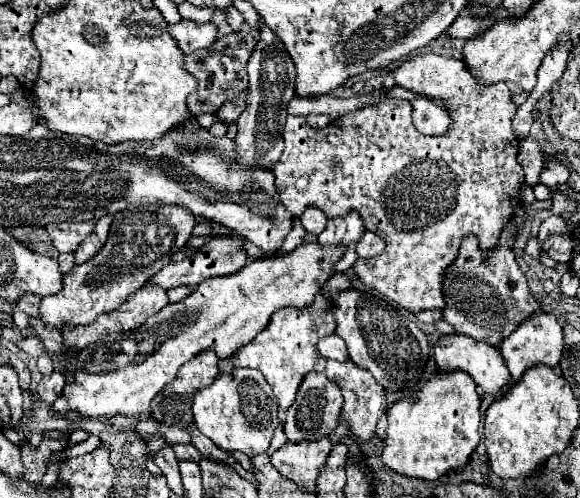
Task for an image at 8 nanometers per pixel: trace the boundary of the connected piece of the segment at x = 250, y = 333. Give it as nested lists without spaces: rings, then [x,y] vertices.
[[[302,242],[288,254],[250,258],[236,274],[208,278],[182,302],[166,304],[144,326],[100,338],[92,348],[80,350],[76,374],[50,406],[52,414],[66,416],[76,412],[86,418],[122,414],[150,420],[152,398],[176,378],[182,364],[208,348],[216,350],[218,358],[228,358],[262,332],[274,312],[282,308],[308,308],[320,288],[334,276],[334,266],[344,256],[344,250],[346,246]]]

